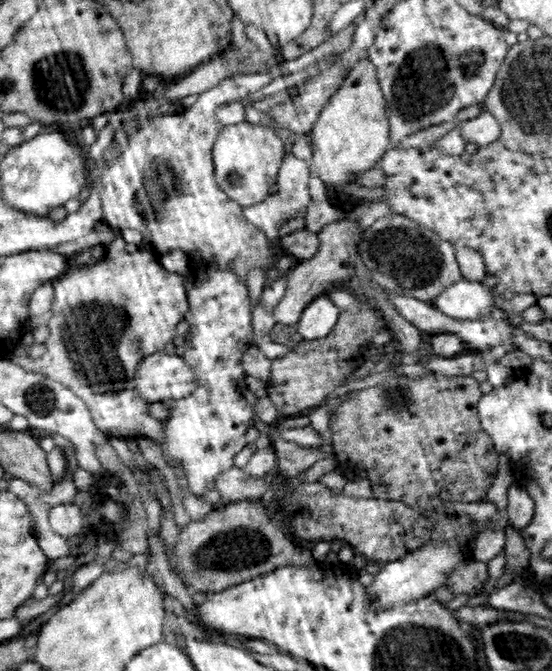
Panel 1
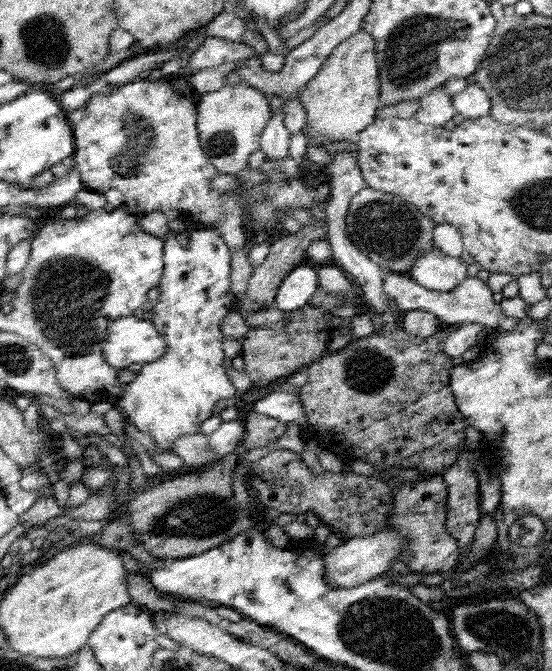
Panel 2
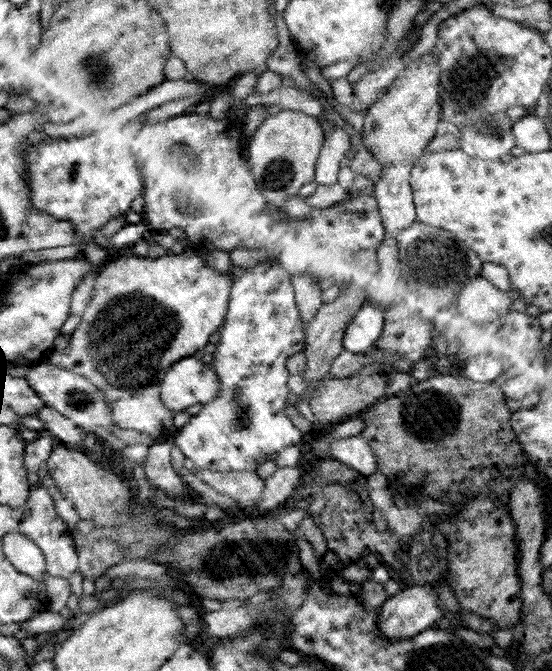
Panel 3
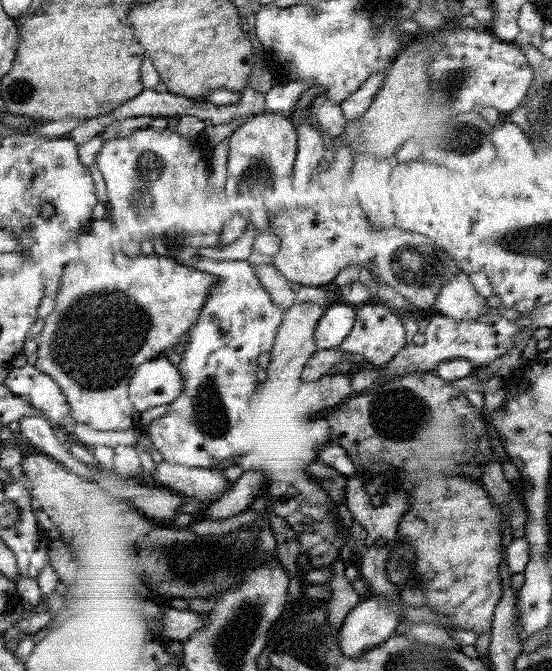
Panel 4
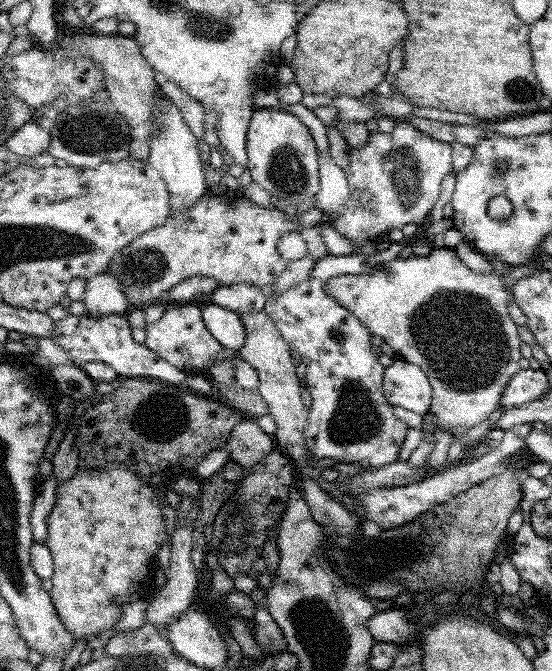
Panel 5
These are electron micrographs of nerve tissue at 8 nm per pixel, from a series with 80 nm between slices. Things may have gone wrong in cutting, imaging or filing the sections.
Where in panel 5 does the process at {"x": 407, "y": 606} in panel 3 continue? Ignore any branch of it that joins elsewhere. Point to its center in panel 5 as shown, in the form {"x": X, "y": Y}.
{"x": 193, "y": 638}

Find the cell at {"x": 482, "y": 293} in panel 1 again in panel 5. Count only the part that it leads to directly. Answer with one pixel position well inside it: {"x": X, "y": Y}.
{"x": 102, "y": 295}

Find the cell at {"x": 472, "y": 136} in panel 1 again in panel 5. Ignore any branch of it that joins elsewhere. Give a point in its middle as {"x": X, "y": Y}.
{"x": 30, "y": 141}

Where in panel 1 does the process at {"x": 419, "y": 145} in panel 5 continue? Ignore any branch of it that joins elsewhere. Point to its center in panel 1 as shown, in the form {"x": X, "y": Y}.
{"x": 164, "y": 184}

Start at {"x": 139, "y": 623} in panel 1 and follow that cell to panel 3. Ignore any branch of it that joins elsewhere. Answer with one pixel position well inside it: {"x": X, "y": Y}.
{"x": 112, "y": 661}

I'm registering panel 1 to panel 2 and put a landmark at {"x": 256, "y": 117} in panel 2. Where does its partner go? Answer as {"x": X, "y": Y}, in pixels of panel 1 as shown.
{"x": 273, "y": 149}

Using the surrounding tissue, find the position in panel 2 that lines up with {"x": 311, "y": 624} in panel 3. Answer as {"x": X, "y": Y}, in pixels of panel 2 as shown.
{"x": 248, "y": 583}

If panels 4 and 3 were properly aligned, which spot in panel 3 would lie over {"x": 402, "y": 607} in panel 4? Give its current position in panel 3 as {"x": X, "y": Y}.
{"x": 429, "y": 610}

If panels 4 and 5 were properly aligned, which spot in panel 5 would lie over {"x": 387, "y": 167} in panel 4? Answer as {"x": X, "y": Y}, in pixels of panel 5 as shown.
{"x": 159, "y": 164}

